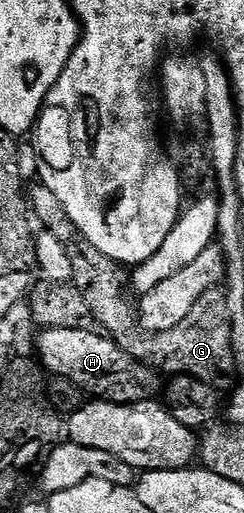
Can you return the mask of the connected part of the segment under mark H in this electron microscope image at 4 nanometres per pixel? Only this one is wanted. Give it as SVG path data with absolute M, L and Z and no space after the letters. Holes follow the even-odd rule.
M52 328L42 330L36 338L36 357L45 373L72 380L87 395L103 402L128 404L149 402L159 393L159 375L149 365L136 361L105 333L93 334L87 328ZM158 377L158 378L157 378Z

